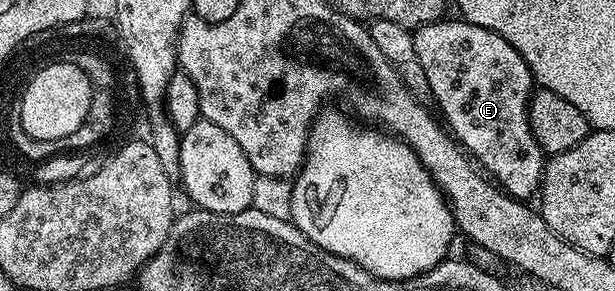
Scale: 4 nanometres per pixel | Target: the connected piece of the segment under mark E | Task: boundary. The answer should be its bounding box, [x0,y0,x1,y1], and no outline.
[412,20,546,199]

